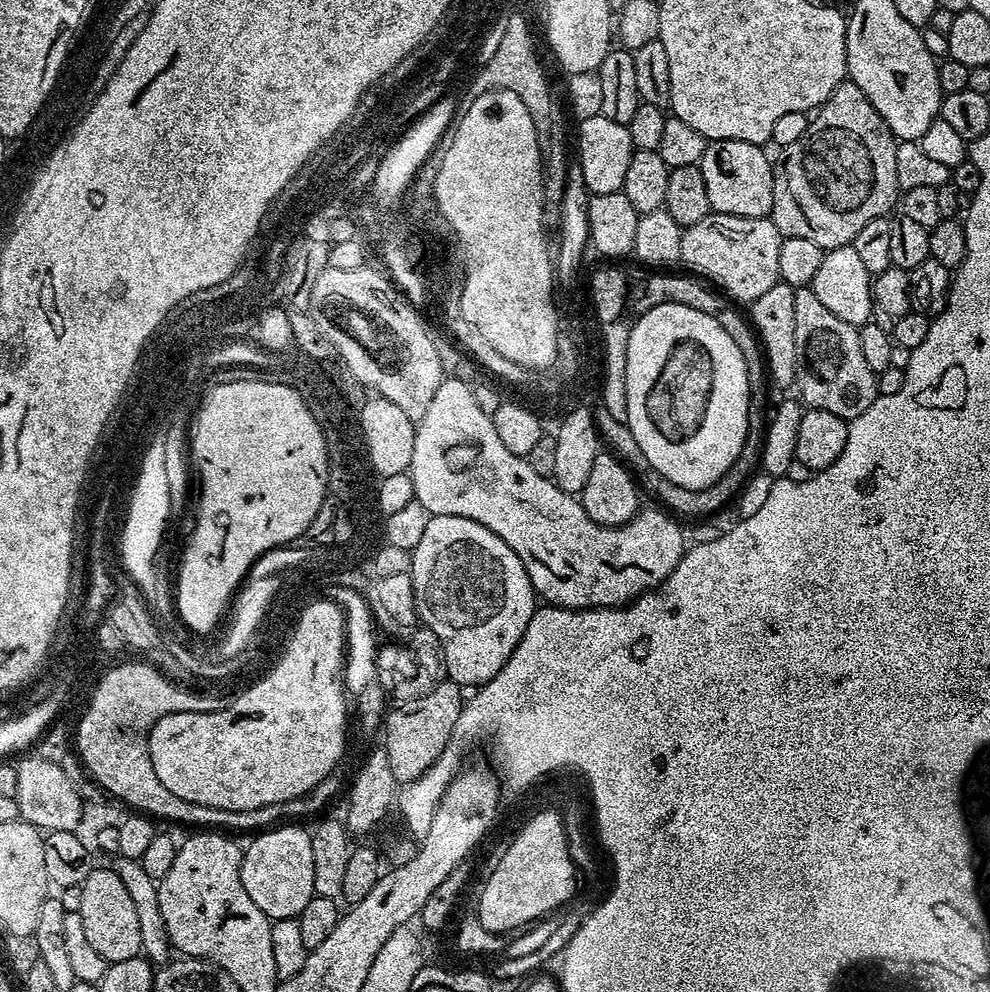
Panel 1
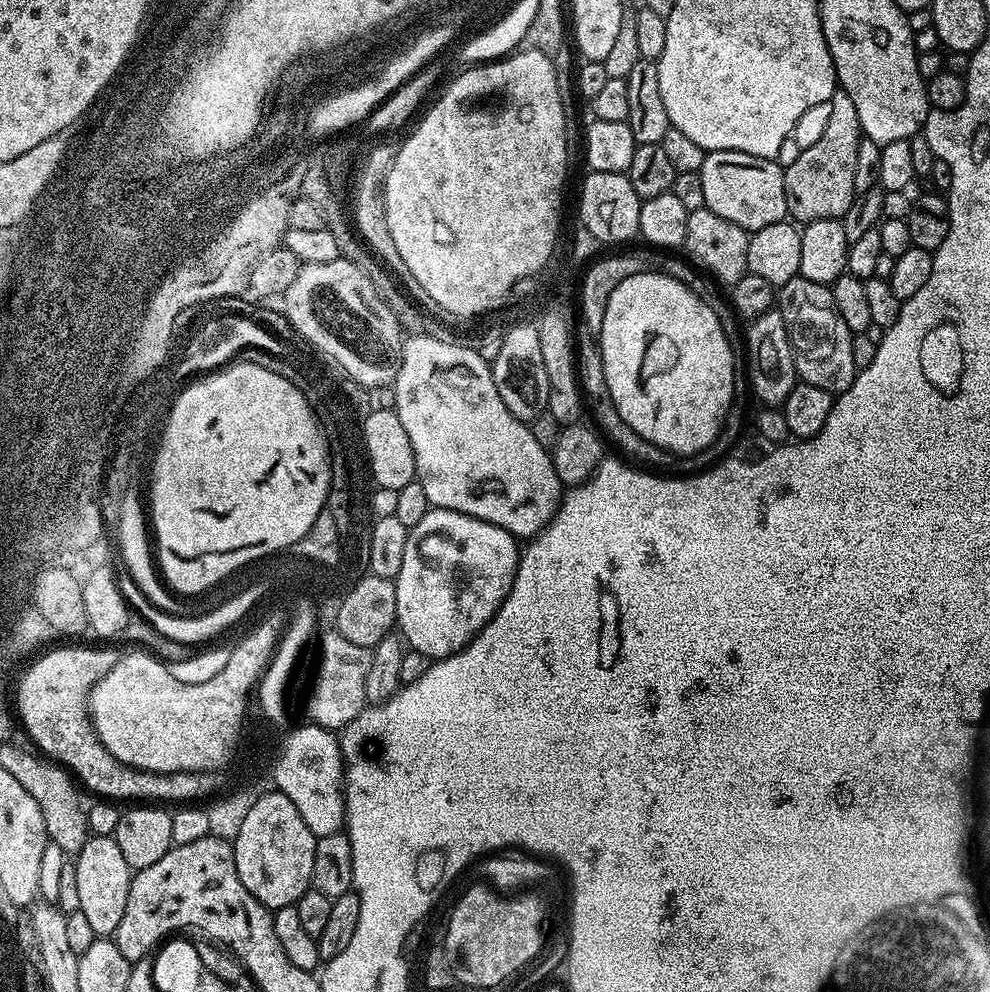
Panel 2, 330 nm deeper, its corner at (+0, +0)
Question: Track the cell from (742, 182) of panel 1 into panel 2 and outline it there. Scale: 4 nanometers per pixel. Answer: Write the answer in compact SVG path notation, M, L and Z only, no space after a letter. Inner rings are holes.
M710 152L705 155L700 167L702 186L706 193L704 207L709 208L718 218L726 218L726 222L734 222L749 233L762 230L762 226L770 226L774 222L788 216L786 206L786 186L784 185L784 168L776 160L758 158L745 152Z

